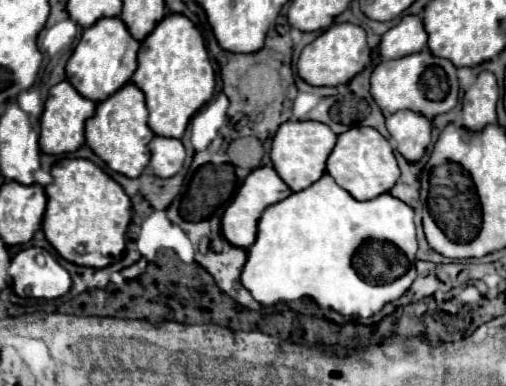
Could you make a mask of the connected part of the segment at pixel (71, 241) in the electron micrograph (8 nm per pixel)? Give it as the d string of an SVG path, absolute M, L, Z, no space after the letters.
M63 157L51 167L53 183L45 187L47 209L43 231L57 253L83 267L107 267L125 251L125 231L131 219L131 203L123 187L89 159Z

